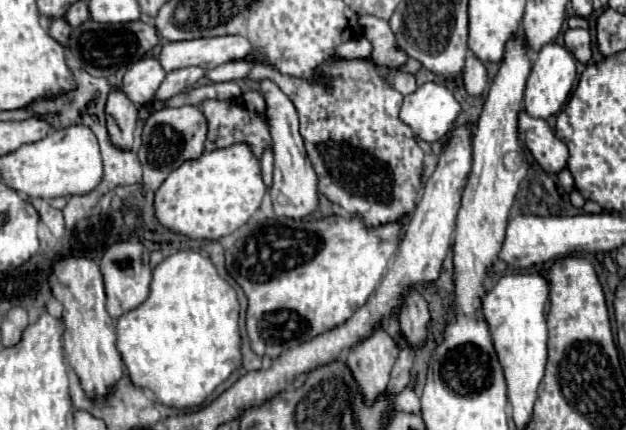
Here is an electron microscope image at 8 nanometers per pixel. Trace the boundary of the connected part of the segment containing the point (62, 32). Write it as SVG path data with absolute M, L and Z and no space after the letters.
M53 19L51 27L49 27L49 35L51 35L53 39L57 39L59 43L67 43L69 33L71 33L71 27L67 25L65 19Z

